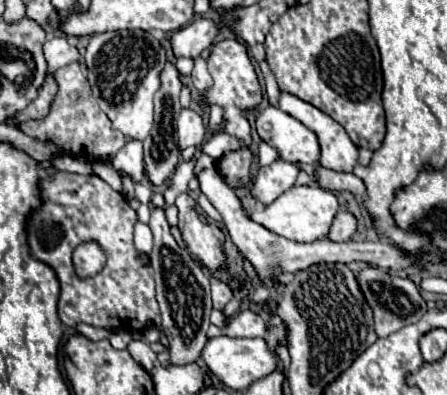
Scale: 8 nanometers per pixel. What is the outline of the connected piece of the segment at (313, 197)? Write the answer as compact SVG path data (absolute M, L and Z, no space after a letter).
M293 186L287 192L283 192L273 204L259 208L255 214L251 214L251 218L287 240L315 242L325 240L325 234L329 232L329 226L333 224L337 210L337 196L331 190L325 190L321 186Z

